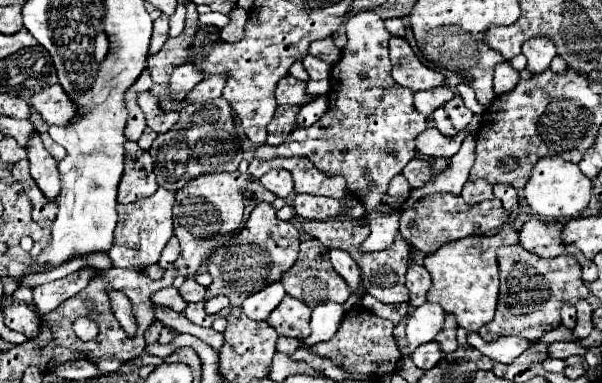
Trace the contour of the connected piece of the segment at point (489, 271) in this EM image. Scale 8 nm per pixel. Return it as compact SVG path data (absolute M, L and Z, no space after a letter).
M468 236L450 244L444 244L438 252L428 254L424 258L424 268L432 276L432 288L428 290L428 302L440 304L448 314L454 314L456 322L464 330L478 330L484 324L488 324L494 318L496 300L498 300L498 264L496 264L496 248L500 244L494 244L492 238L484 236Z

